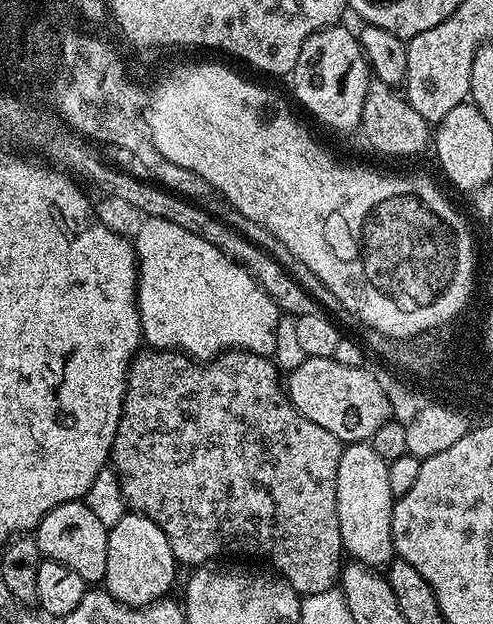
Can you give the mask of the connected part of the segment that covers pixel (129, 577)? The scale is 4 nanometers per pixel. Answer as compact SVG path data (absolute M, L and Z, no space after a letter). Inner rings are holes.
M125 511L118 526L108 529L108 545L106 546L106 574L102 584L110 595L118 602L130 608L143 608L145 604L155 604L157 600L165 599L176 580L178 561L174 558L170 542L166 534L151 520L140 512Z

